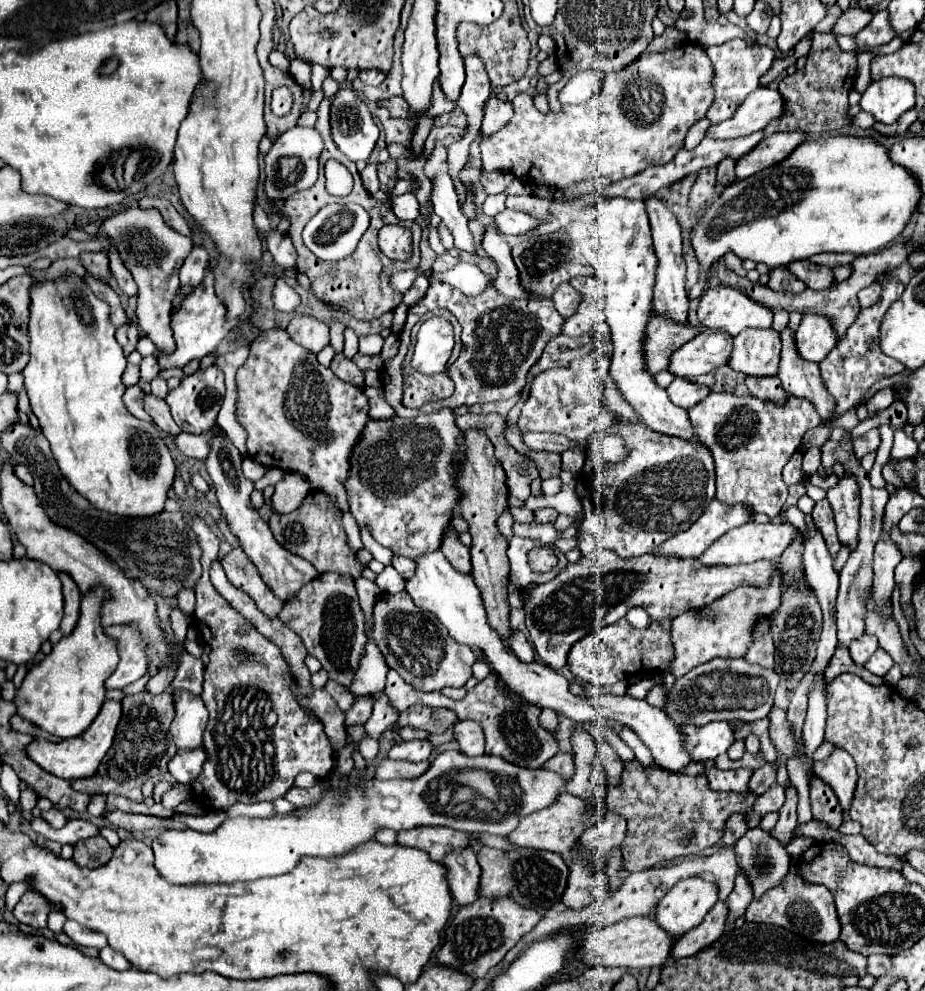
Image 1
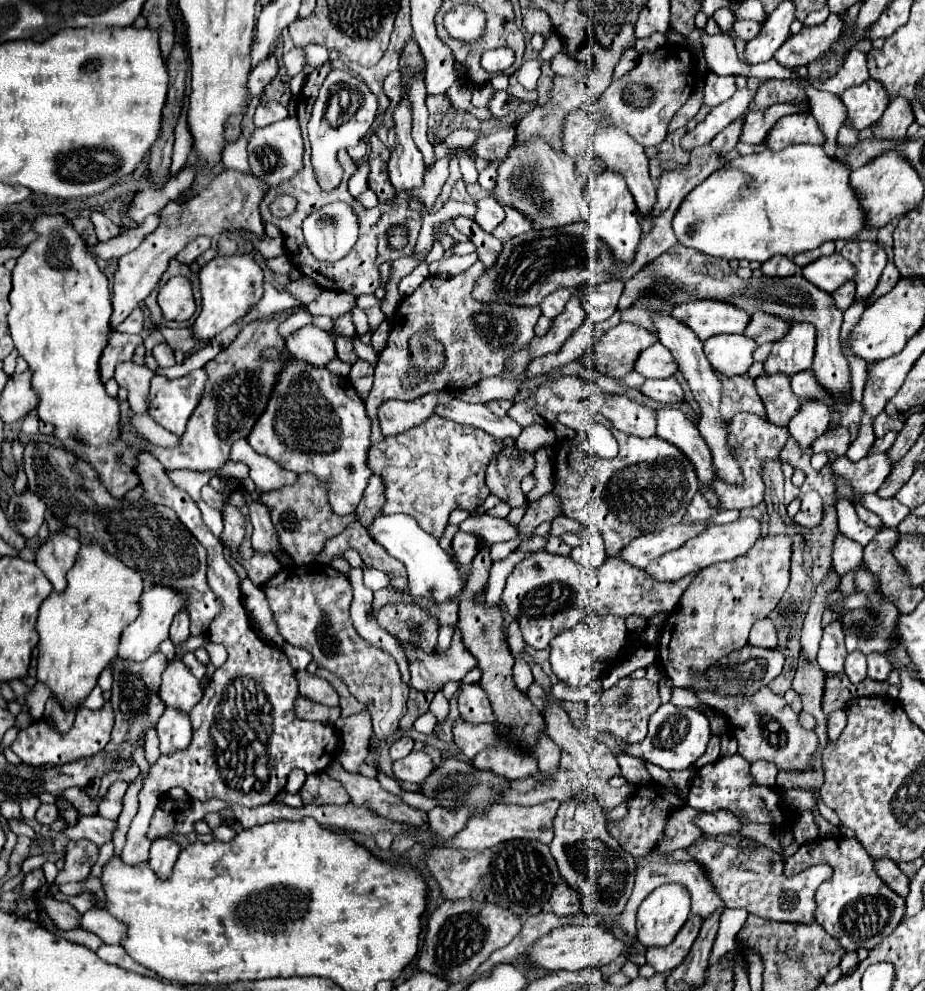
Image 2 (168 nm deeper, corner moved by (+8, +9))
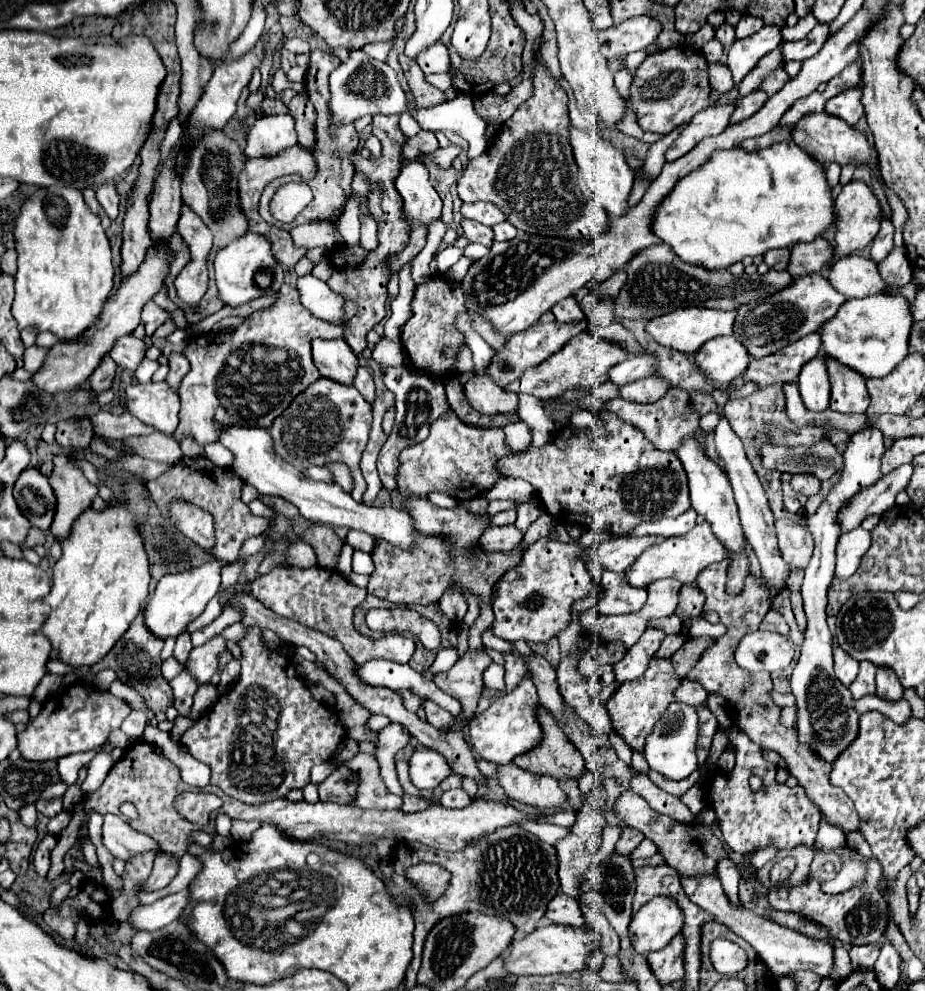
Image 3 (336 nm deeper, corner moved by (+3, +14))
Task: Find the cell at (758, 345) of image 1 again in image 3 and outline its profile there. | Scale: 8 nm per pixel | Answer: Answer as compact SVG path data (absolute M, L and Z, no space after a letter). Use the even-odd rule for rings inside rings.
M721 336L705 342L695 352L695 368L715 386L725 386L741 376L749 364L749 352L733 336Z

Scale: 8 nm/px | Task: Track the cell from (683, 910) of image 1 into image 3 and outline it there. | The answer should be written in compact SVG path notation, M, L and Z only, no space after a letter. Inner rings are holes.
M653 898L637 914L633 914L629 938L639 954L649 954L665 948L671 938L679 934L681 926L681 910L673 898Z

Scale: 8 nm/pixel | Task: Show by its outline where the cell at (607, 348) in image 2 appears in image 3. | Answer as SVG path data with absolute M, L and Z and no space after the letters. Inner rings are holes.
M583 330L557 354L549 356L539 366L525 370L525 374L517 382L511 382L505 390L513 392L513 394L531 394L531 396L537 396L541 400L559 398L559 396L563 396L565 390L571 390L571 388L591 390L591 388L603 384L607 380L607 370L613 368L615 364L623 362L625 358L627 358L627 354L621 346L613 346L613 342L595 338Z

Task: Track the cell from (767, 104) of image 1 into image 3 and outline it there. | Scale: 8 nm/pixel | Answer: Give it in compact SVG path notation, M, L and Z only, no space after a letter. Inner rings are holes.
M709 106L707 110L695 114L693 120L683 128L683 132L671 144L671 148L665 152L665 162L671 162L671 160L685 156L703 138L721 134L729 124L733 110L735 110L733 106Z

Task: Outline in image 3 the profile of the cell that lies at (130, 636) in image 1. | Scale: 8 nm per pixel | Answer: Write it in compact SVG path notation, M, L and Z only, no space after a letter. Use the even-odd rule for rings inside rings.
M211 560L201 566L167 574L159 580L155 594L147 598L145 604L145 622L153 634L159 638L169 638L169 636L179 636L189 622L193 622L207 606L207 602L217 594L221 586L221 568L225 564L221 560Z

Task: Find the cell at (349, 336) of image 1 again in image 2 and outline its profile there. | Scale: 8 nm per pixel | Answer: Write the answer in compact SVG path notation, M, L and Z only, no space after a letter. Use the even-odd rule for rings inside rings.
M322 291L310 305L308 311L316 315L328 315L330 319L338 319L342 313L348 313L350 307L356 305L356 297L340 291Z

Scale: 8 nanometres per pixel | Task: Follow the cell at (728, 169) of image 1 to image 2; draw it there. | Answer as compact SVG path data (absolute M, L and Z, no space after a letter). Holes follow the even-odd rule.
M742 117L736 119L734 123L730 123L724 131L720 131L720 135L716 135L712 139L710 147L714 147L714 151L720 151L720 153L732 151L738 143L738 137L740 137L740 125L742 125Z

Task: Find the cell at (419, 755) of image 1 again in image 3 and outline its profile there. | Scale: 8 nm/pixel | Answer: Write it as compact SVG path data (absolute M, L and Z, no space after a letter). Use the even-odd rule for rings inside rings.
M395 722L387 724L377 734L377 762L381 766L381 778L387 784L387 788L397 796L403 796L403 788L399 784L395 770L395 754L401 752L407 746L407 742L409 742L409 732L405 730L405 726Z

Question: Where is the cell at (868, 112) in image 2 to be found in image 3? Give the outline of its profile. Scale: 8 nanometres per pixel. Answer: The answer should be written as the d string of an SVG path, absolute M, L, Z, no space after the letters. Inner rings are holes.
M861 86L847 90L847 92L841 92L839 96L831 98L825 104L825 112L835 118L847 120L847 124L855 126L859 122L859 118L865 114L863 104L861 104Z

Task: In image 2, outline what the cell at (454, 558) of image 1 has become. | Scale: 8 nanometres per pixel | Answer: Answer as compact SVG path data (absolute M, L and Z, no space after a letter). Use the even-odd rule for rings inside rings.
M458 531L454 535L454 539L452 539L452 551L454 551L456 561L464 569L468 569L472 559L474 559L474 555L478 553L478 539L476 539L476 535L468 535L464 531Z

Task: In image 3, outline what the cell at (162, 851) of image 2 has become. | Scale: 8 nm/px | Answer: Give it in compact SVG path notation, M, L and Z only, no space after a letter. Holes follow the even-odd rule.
M163 852L161 856L155 858L153 872L151 872L151 876L139 886L139 890L141 890L141 892L155 892L155 890L165 888L165 886L175 878L177 870L179 870L179 862L177 862L173 856L169 856L169 854Z

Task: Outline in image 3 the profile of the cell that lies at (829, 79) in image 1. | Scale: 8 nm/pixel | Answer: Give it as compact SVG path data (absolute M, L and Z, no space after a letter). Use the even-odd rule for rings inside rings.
M777 68L777 70L773 70L773 74L769 74L769 78L765 78L765 82L761 84L761 90L765 90L769 96L773 96L773 94L777 94L787 82L789 82L789 76L787 76L785 68Z

